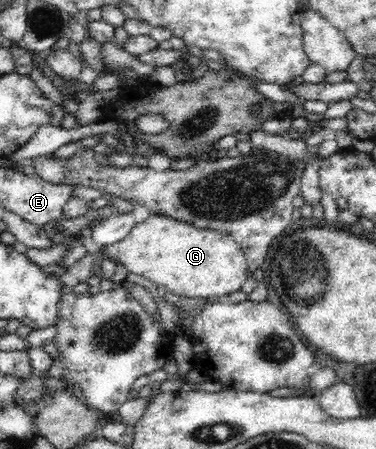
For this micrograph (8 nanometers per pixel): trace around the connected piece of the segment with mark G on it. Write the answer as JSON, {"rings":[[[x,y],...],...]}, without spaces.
{"rings":[[[163,213],[149,215],[143,223],[136,224],[121,241],[102,246],[93,254],[87,253],[68,266],[66,272],[57,277],[63,287],[73,287],[90,278],[93,263],[98,257],[114,260],[124,265],[129,275],[183,297],[223,298],[239,291],[248,277],[246,255],[233,237],[209,229],[198,229],[170,219]]]}

